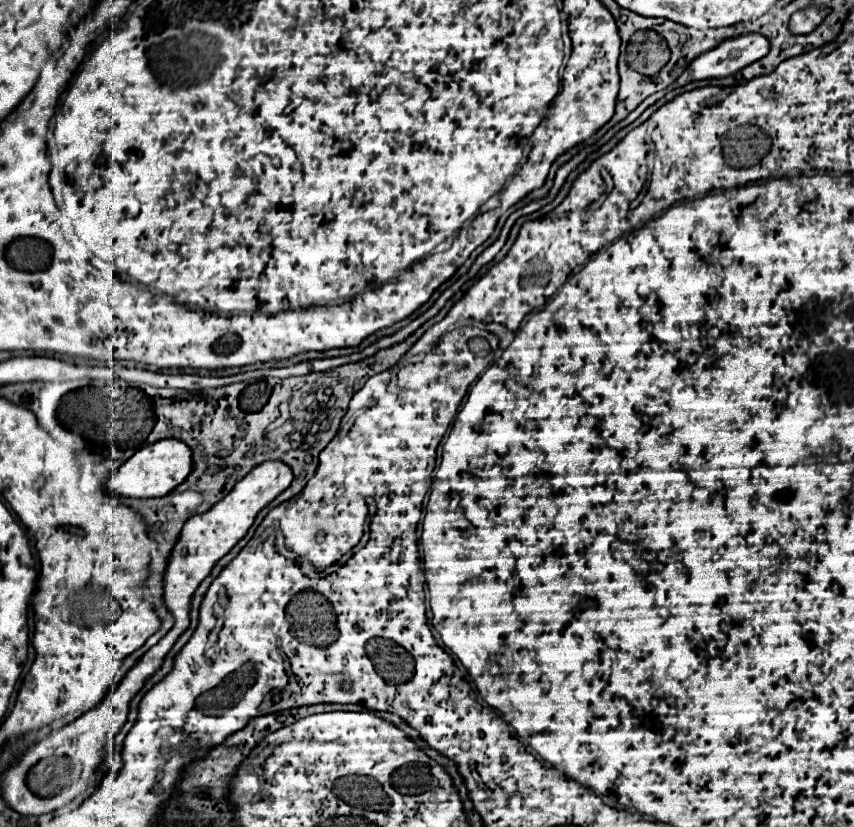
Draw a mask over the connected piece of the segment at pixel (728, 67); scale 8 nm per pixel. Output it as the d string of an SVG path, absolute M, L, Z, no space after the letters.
M744 34L730 38L716 46L714 50L698 56L684 74L674 82L674 86L684 86L688 82L708 80L708 78L724 78L740 72L750 62L756 62L764 54L768 54L770 42L762 34Z

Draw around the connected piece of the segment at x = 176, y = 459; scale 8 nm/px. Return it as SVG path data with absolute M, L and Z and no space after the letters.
M166 438L154 444L140 448L132 458L128 458L106 482L106 490L128 496L128 498L160 498L172 492L192 470L192 452L190 448L176 440Z

